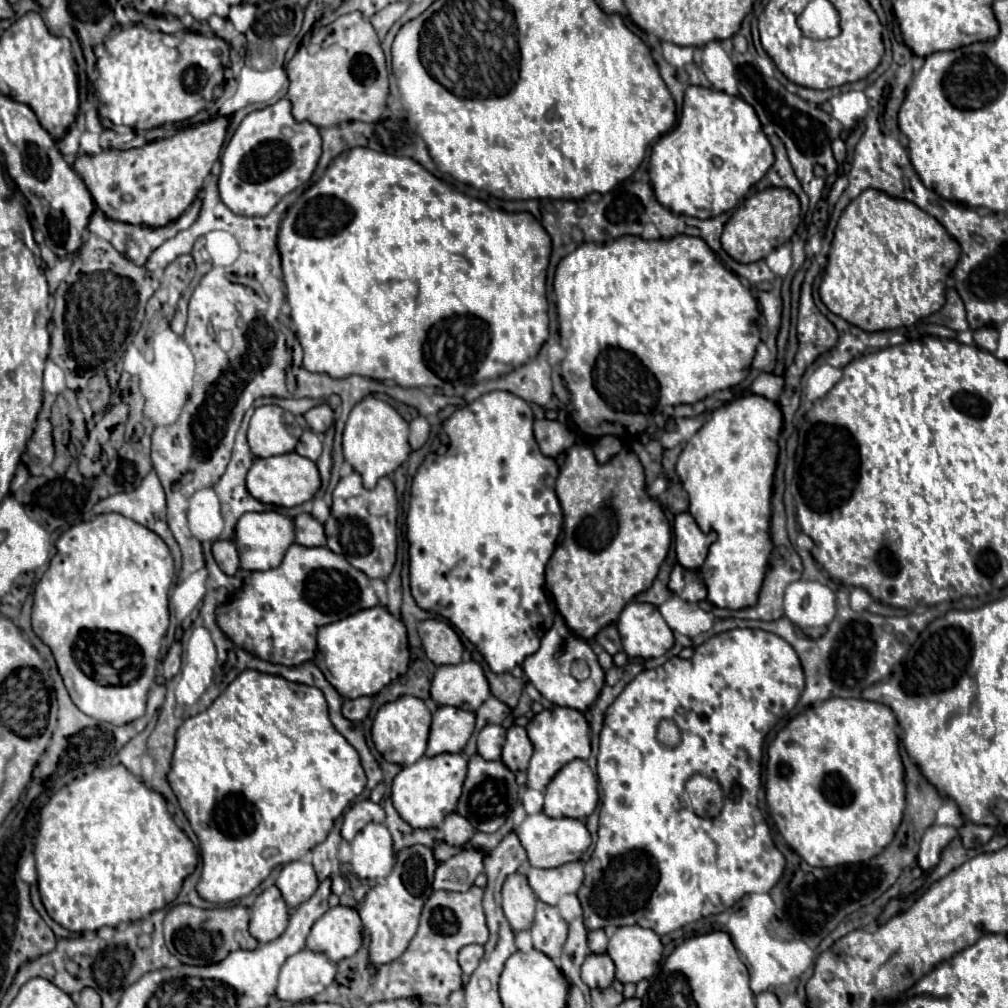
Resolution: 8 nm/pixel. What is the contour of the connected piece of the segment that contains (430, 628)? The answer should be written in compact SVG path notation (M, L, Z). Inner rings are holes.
M427 618L417 626L419 638L427 658L435 664L459 664L463 656L463 642L459 634L443 620Z

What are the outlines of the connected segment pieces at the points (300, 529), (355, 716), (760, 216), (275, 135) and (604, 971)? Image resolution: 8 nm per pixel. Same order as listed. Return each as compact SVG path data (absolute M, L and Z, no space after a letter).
M299 514L295 518L295 534L301 546L323 546L327 542L323 524L317 522L311 514Z
M361 696L355 700L345 700L343 702L343 716L349 718L351 722L359 722L369 714L371 708L371 696Z
M765 188L761 192L751 194L729 218L723 228L721 244L725 252L737 262L749 264L763 260L771 250L787 242L801 222L801 206L799 198L789 188Z
M281 98L273 106L245 116L223 150L219 176L221 200L235 214L267 216L285 194L313 176L319 158L319 128L307 120L297 122L291 114L291 102Z
M589 954L583 968L581 978L589 988L609 988L615 980L615 966L607 954Z

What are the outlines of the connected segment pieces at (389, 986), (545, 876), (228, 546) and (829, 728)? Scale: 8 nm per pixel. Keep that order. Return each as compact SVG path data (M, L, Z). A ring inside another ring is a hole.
M471 886L463 894L447 890L433 892L423 906L419 930L409 948L399 956L399 960L377 968L371 984L375 1000L419 998L425 1004L447 1004L449 994L463 988L463 972L457 964L457 952L467 944L485 944L489 938L481 902L483 890L477 886Z
M577 860L549 870L531 868L527 880L539 900L555 906L561 896L575 894L583 884L583 862Z
M215 540L213 542L213 556L215 562L219 564L219 568L233 576L239 570L239 556L237 556L237 548L231 540Z
M830 698L825 700L823 704L813 704L809 706L807 714L799 714L795 716L771 742L769 750L767 750L767 766L765 766L765 790L767 790L767 806L769 812L779 828L779 832L783 834L783 838L793 846L793 850L809 864L809 866L817 866L817 868L831 868L831 866L839 866L839 864L855 864L855 862L863 862L863 860L871 860L873 856L877 856L879 852L883 852L883 848L887 848L887 844L891 844L901 818L903 818L903 810L905 810L905 766L901 762L901 754L899 754L899 738L897 738L897 718L893 714L893 710L885 704L879 702L869 702L861 698Z

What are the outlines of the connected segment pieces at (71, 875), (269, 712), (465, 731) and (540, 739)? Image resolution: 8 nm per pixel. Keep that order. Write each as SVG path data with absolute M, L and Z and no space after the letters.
M117 764L117 766L111 766L111 768L95 768L95 770L87 768L87 772L83 776L77 776L75 780L71 780L70 784L60 788L59 792L55 792L41 810L41 824L39 824L37 842L35 842L35 862L37 862L37 872L39 872L39 894L41 894L41 900L43 900L47 914L71 932L79 932L79 934L87 932L87 930L97 932L103 926L115 928L121 922L135 922L135 920L149 916L155 910L165 908L169 902L173 902L177 898L177 894L183 886L183 880L197 868L197 858L199 858L199 854L197 854L193 842L189 840L189 836L183 830L177 828L177 824L173 822L173 816L167 812L165 798L157 790L145 786L123 764Z
M247 670L241 672L227 688L225 692L221 692L215 702L201 714L185 720L181 724L181 728L177 730L177 744L175 744L175 754L173 754L173 764L171 764L171 772L167 776L187 820L191 822L191 828L195 830L197 838L199 838L199 846L201 846L201 860L203 860L203 872L201 872L201 880L197 884L197 892L201 898L213 902L213 904L227 904L233 902L237 898L243 898L247 894L251 894L267 876L269 872L279 866L279 864L287 864L291 860L299 860L303 858L313 846L317 846L319 842L323 842L329 834L329 830L333 828L335 820L343 814L343 810L351 804L351 800L355 796L359 796L365 788L365 772L361 768L359 762L359 754L355 752L355 748L333 728L327 710L327 702L323 692L319 692L319 688L315 686L307 686L307 684L295 684L289 680L283 680L281 676L271 676L271 674L263 674L263 672L255 672L255 670Z
M439 706L433 712L433 724L427 744L427 756L437 756L439 752L461 752L473 734L475 714L455 708Z
M545 708L539 712L527 726L529 740L535 746L535 752L527 766L527 786L535 790L545 790L551 778L573 758L587 760L591 754L589 744L589 724L579 710L573 708Z

